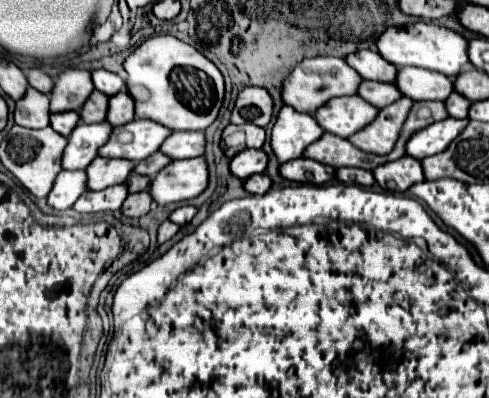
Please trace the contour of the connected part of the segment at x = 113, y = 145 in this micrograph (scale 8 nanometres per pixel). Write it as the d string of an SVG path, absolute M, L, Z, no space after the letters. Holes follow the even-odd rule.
M131 120L125 126L115 126L111 136L103 148L99 148L99 156L103 158L125 158L131 162L139 162L151 154L155 154L161 142L171 134L169 128L151 122L151 120ZM121 136L131 136L131 140L121 142Z

